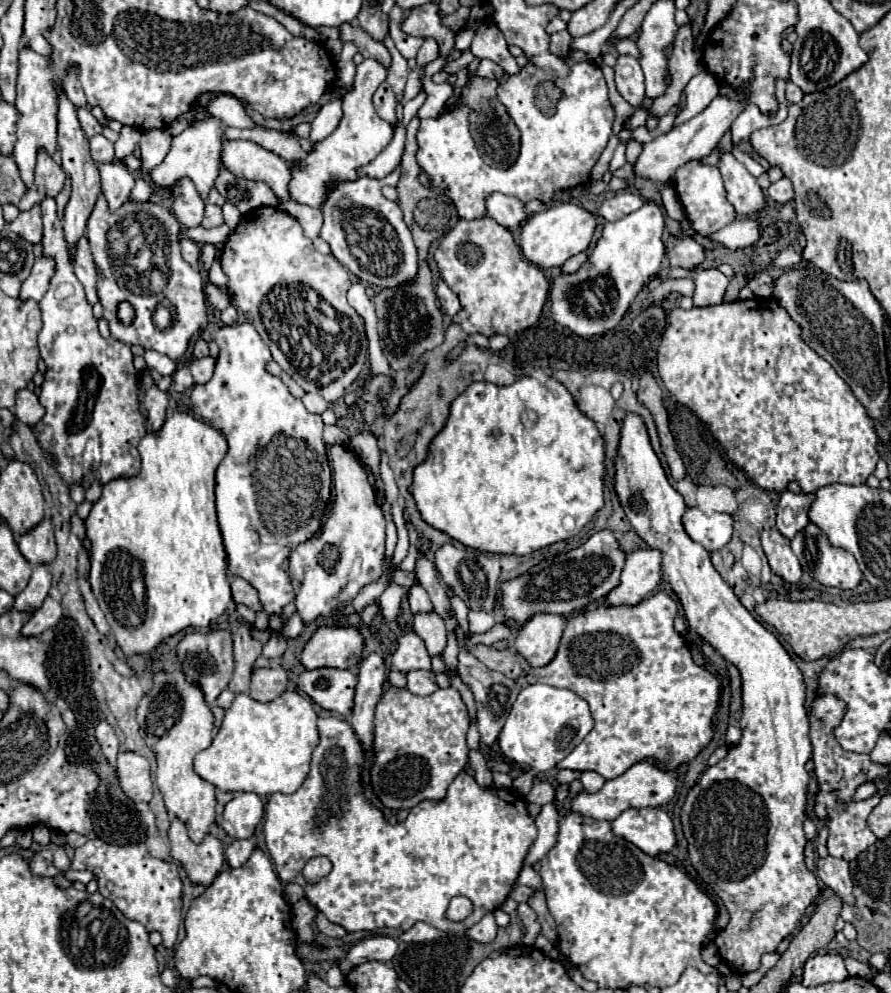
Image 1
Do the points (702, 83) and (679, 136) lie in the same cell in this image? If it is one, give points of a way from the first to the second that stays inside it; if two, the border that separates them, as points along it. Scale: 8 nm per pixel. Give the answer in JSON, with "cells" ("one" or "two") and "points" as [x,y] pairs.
{"cells":"two","points":[[674,125],[682,124],[694,118],[721,94]]}

